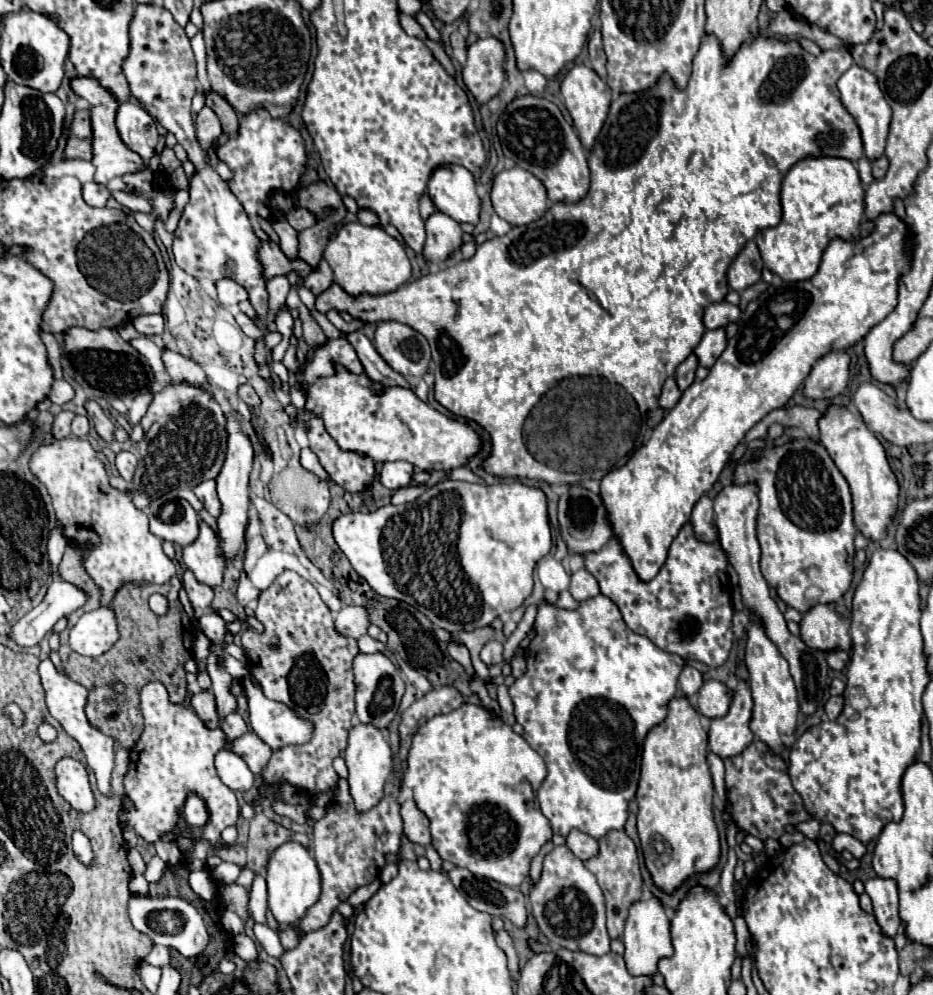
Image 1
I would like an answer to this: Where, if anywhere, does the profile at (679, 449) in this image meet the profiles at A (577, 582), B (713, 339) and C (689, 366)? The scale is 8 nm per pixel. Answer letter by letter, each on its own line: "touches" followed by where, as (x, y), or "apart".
A: apart
B: touches (719, 355)
C: touches (689, 385)

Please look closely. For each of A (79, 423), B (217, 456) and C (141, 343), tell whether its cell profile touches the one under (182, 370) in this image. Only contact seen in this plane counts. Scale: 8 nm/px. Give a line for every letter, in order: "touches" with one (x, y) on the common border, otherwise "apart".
A: apart
B: touches (192, 385)
C: touches (163, 361)

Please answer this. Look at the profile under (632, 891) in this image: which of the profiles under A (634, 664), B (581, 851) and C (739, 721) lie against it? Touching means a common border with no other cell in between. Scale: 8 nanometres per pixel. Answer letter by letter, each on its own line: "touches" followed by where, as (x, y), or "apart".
A: touches (610, 831)
B: touches (596, 854)
C: apart

